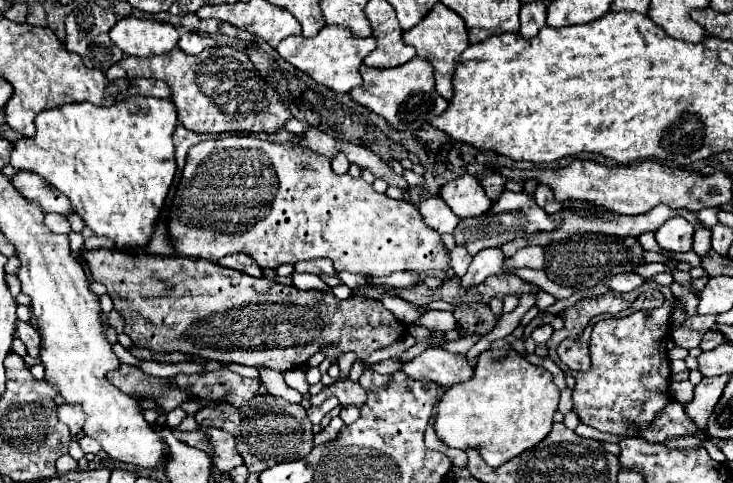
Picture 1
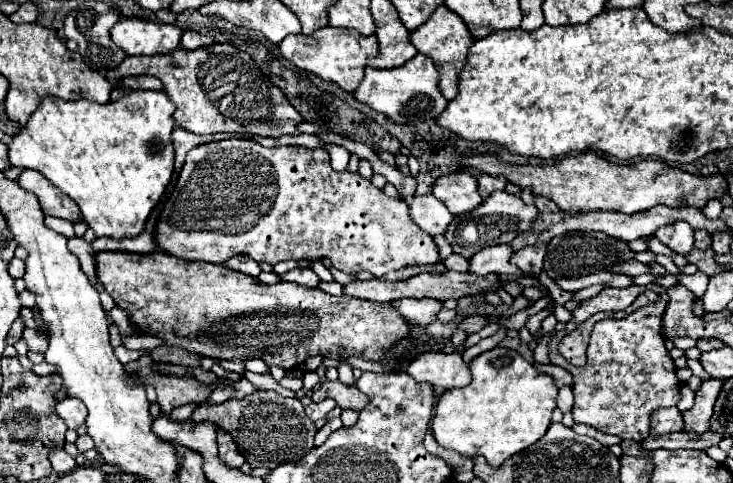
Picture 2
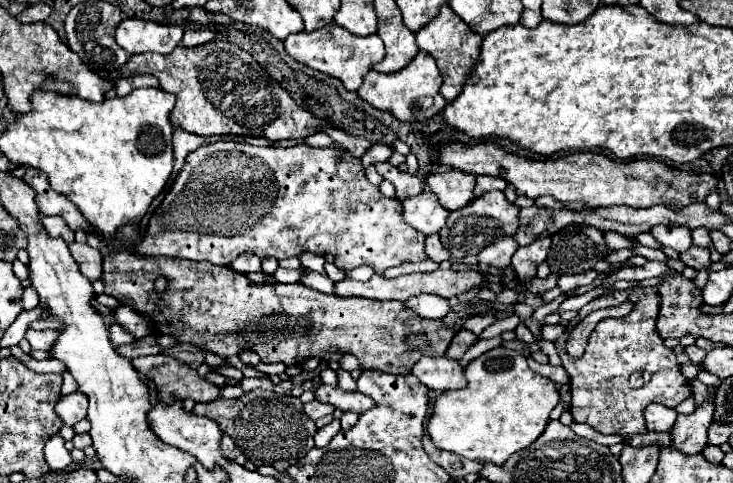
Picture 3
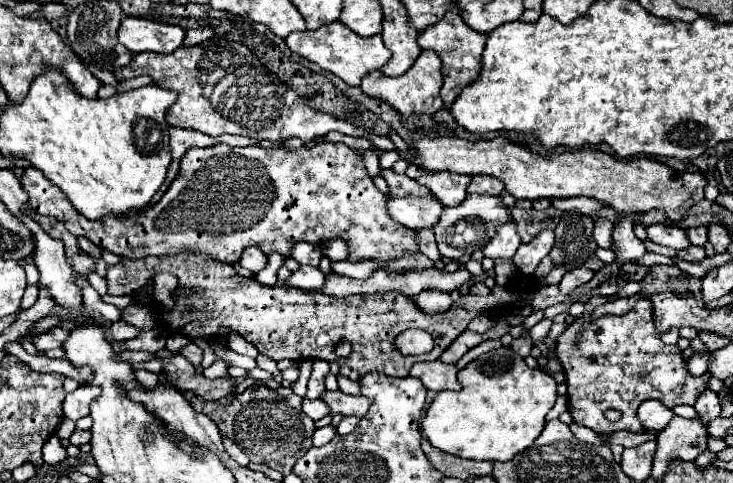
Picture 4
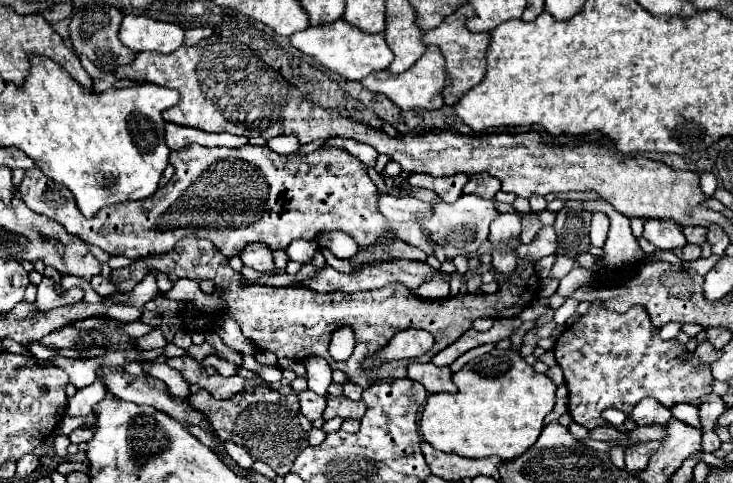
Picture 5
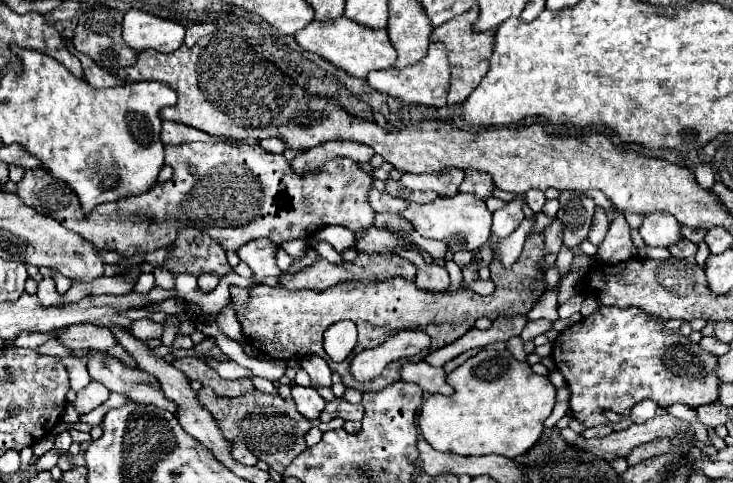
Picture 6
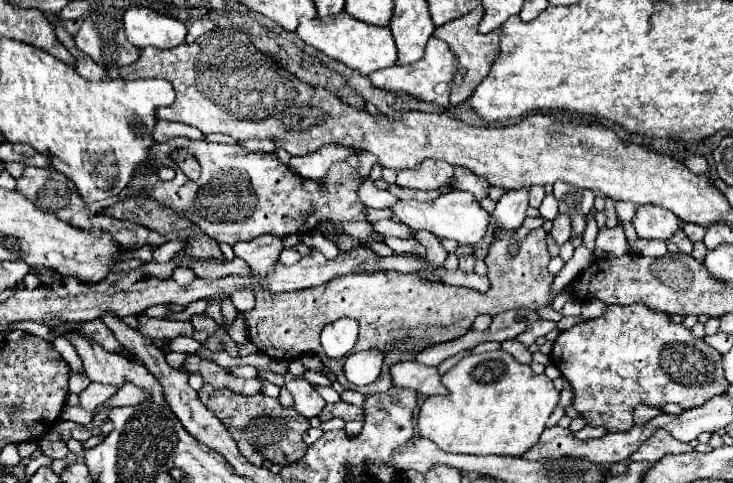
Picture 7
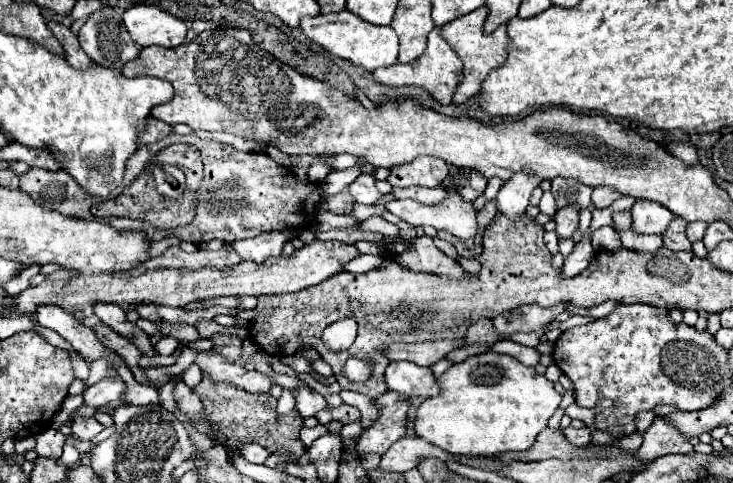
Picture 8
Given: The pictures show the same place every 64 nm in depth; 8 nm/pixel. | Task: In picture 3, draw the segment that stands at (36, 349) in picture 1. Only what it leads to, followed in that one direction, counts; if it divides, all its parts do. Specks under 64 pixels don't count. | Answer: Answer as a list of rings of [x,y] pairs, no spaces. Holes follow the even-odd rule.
[[[28,330],[28,332],[26,332],[26,340],[30,342],[32,350],[50,350],[52,344],[56,342],[56,336],[58,336],[56,330],[46,330],[46,332]]]

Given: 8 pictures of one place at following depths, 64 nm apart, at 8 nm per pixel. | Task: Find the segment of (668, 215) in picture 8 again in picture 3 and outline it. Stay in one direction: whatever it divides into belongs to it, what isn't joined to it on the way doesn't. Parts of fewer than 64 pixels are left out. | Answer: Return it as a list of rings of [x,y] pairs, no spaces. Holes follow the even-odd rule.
[[[656,226],[652,228],[650,232],[662,246],[670,246],[674,248],[676,252],[684,252],[692,246],[692,232],[690,228],[684,228],[684,226]]]

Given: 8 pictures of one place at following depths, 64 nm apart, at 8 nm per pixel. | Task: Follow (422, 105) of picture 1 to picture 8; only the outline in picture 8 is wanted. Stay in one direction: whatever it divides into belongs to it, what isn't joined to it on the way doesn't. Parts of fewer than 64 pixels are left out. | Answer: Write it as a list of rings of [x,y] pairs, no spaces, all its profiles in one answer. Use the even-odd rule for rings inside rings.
[[[434,28],[428,34],[426,52],[418,60],[414,60],[410,64],[392,64],[392,66],[386,66],[386,68],[378,68],[376,72],[372,72],[372,76],[374,76],[374,80],[378,84],[384,84],[384,86],[394,86],[394,88],[400,88],[400,86],[420,86],[434,100],[438,100],[440,104],[450,104],[454,88],[462,80],[462,60],[452,50],[452,46],[440,36],[440,28]]]

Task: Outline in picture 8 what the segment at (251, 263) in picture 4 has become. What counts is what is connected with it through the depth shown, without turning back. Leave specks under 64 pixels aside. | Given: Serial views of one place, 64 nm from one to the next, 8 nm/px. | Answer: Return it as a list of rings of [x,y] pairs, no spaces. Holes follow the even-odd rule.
[[[290,230],[284,232],[264,232],[252,240],[238,240],[232,248],[238,252],[242,260],[252,260],[256,264],[264,264],[264,260],[272,256],[280,256],[284,244],[290,240]]]

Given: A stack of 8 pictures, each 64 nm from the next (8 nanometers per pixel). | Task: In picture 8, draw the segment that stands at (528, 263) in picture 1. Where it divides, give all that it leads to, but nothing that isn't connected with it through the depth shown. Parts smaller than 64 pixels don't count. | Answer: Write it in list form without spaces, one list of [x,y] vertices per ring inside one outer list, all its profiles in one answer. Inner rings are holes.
[[[564,206],[556,212],[554,222],[556,222],[556,234],[560,240],[572,238],[572,234],[578,230],[578,212],[574,210],[574,206]]]

